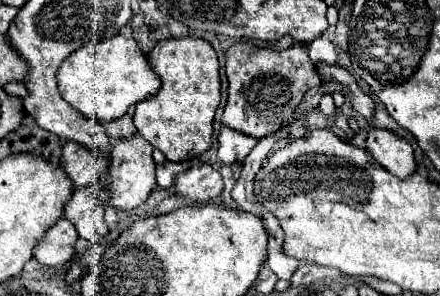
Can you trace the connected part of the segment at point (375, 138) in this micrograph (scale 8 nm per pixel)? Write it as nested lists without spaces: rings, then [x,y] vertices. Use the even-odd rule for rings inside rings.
[[[370,128],[366,144],[368,144],[368,152],[372,154],[372,158],[378,164],[382,164],[388,172],[398,176],[400,180],[404,180],[416,172],[414,150],[398,134],[390,132],[390,130]]]

